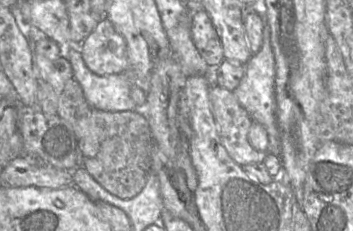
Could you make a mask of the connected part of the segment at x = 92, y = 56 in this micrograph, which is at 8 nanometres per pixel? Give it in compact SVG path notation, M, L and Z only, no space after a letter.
M105 17L78 47L87 68L98 76L129 72L125 39Z

